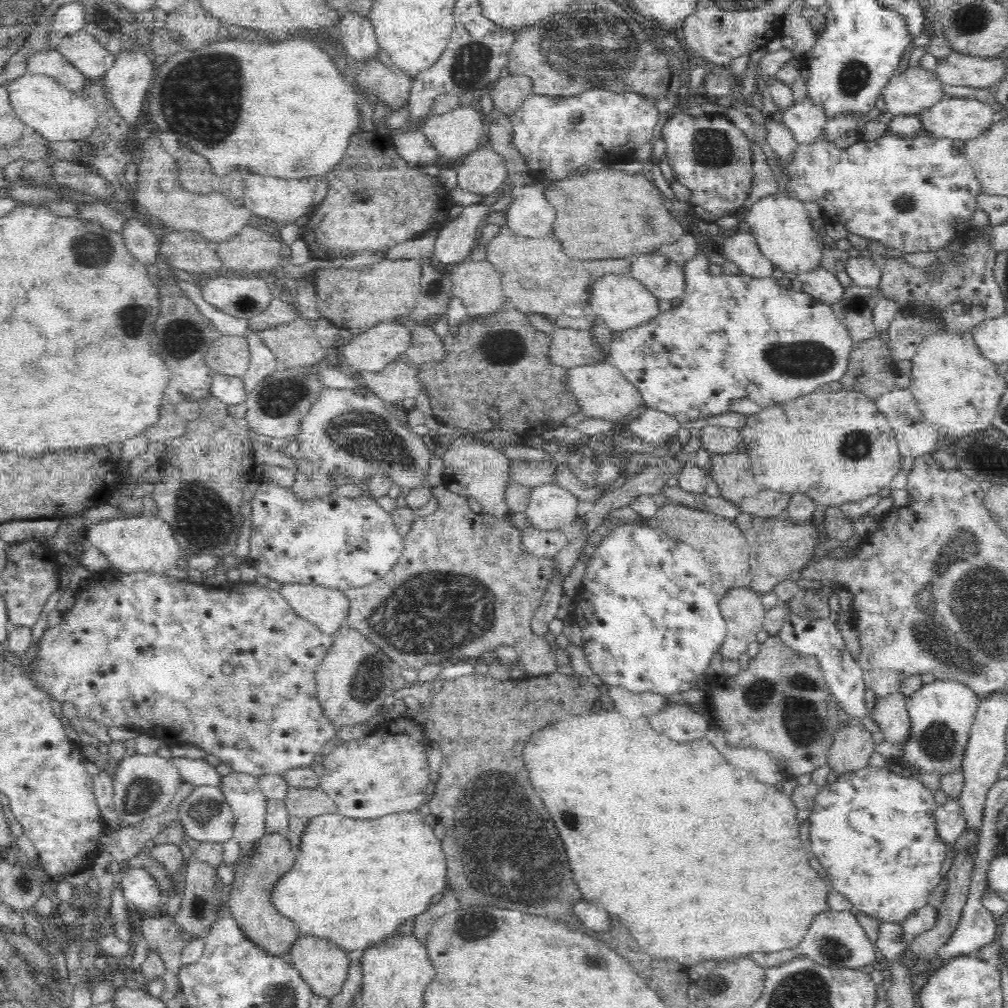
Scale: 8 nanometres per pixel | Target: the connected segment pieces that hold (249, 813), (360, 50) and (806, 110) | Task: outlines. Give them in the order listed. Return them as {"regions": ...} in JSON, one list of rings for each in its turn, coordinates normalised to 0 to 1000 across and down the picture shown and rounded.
{"regions":[[[[230,765],[218,774],[218,783],[228,797],[228,802],[232,809],[231,830],[236,835],[239,846],[238,849],[248,849],[254,843],[254,835],[263,828],[263,812],[265,792],[257,781],[257,771],[241,766]]],[[[342,9],[335,24],[337,46],[353,61],[375,59],[377,46],[367,19]]],[[[802,95],[795,102],[775,109],[771,118],[786,131],[792,143],[804,143],[815,137],[821,119],[817,108],[808,104]]]]}

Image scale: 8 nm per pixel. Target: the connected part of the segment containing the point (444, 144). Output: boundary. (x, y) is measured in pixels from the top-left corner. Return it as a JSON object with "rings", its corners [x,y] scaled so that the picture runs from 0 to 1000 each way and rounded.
{"rings":[[[472,103],[468,105],[454,104],[454,107],[438,113],[438,115],[426,114],[413,127],[423,134],[425,141],[433,148],[433,151],[437,152],[437,155],[440,155],[444,159],[452,159],[452,157],[467,152],[482,143],[481,119],[482,114]]]}

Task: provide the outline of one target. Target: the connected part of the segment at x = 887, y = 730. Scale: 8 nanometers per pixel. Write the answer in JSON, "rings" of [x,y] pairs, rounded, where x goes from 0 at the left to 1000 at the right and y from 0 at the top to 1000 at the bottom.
{"rings":[[[894,687],[877,691],[870,691],[863,711],[871,718],[878,734],[887,739],[895,739],[903,732],[903,709],[901,709],[901,692]]]}

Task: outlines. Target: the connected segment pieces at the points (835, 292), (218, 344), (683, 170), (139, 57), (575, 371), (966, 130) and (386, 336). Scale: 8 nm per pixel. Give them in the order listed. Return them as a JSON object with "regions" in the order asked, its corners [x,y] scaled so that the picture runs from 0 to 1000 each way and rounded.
{"regions":[[[[811,265],[806,270],[794,270],[790,275],[796,280],[799,291],[817,302],[824,303],[829,298],[833,298],[837,292],[838,287],[831,276],[816,265]]],[[[218,332],[204,350],[204,361],[214,371],[239,374],[245,368],[247,359],[244,333]]],[[[670,109],[660,115],[653,131],[661,142],[660,153],[668,169],[669,179],[686,188],[682,199],[688,213],[692,218],[710,220],[716,214],[728,214],[746,187],[746,147],[738,131],[734,130],[721,116],[711,112],[698,113],[688,117]]],[[[140,47],[121,51],[113,61],[113,65],[104,71],[99,81],[109,94],[110,110],[134,124],[152,78],[152,63]]],[[[604,356],[563,366],[560,387],[565,388],[575,402],[575,408],[581,414],[593,414],[618,422],[623,417],[624,409],[639,401],[635,388],[627,381]]],[[[935,96],[912,113],[917,132],[959,140],[978,132],[994,117],[978,101],[966,97]]],[[[392,318],[375,320],[359,331],[336,339],[339,363],[346,368],[377,369],[408,342],[408,329]]]]}

